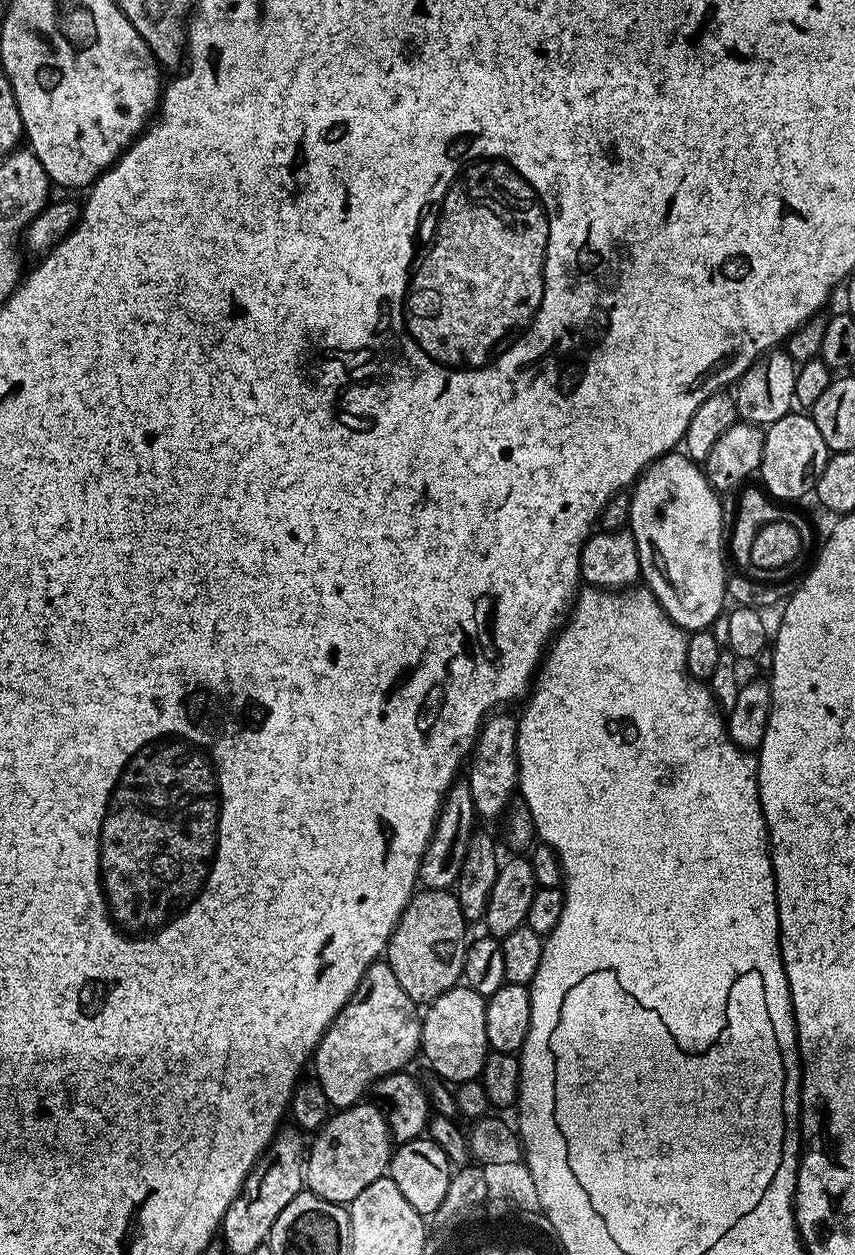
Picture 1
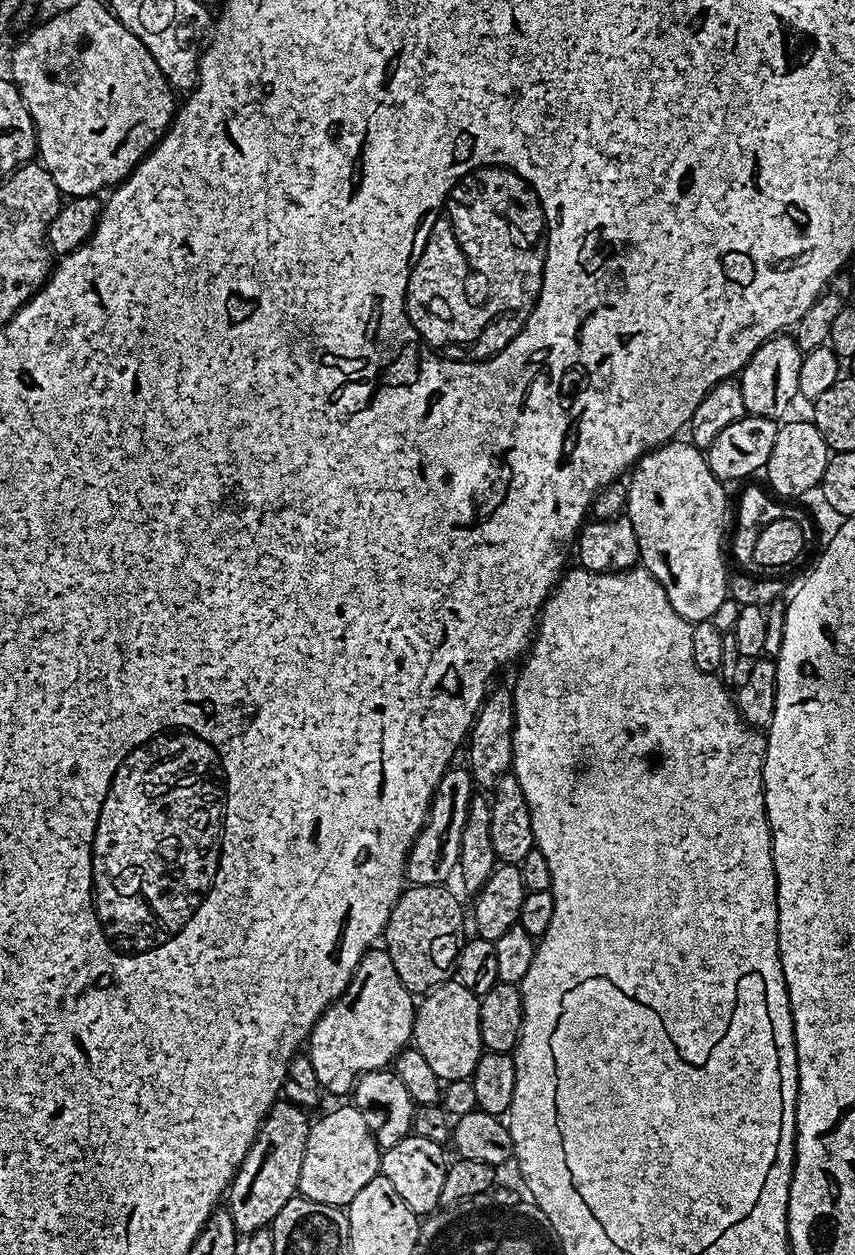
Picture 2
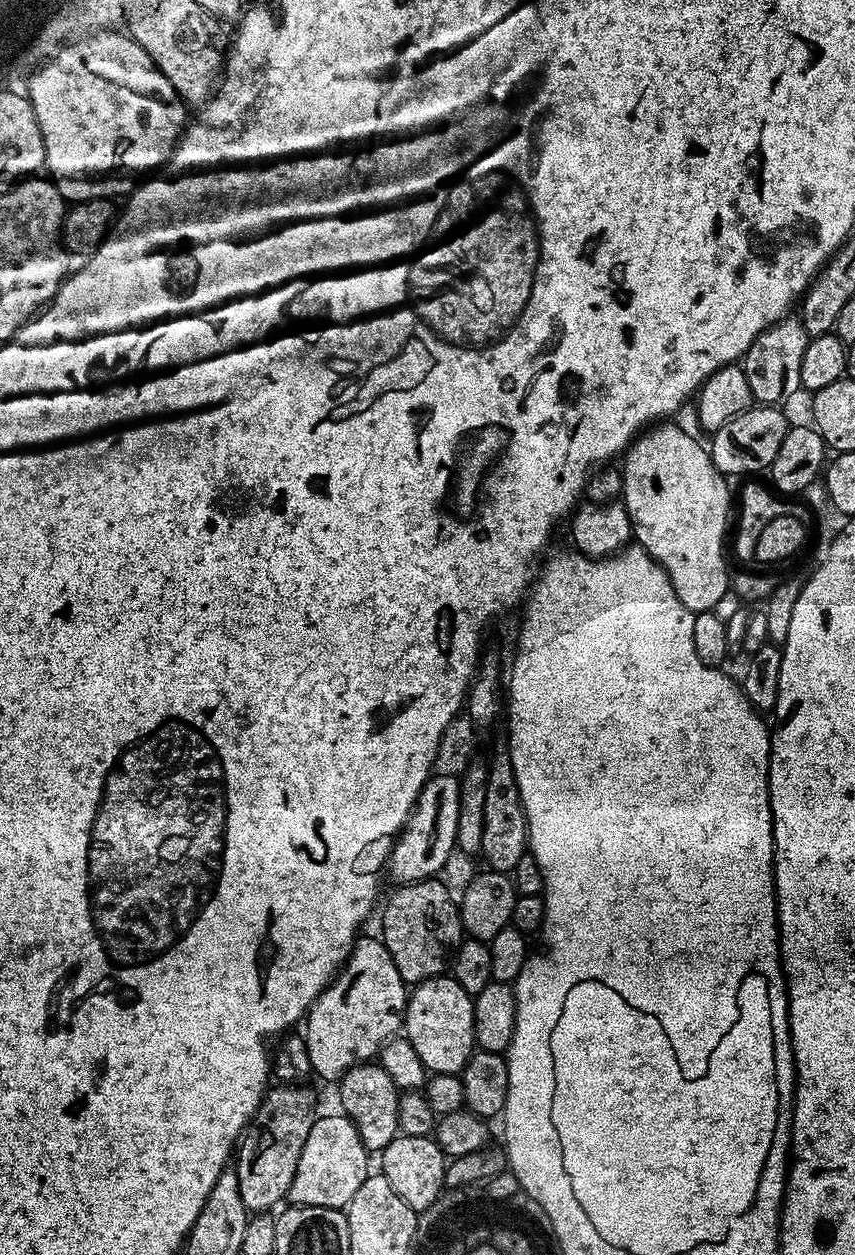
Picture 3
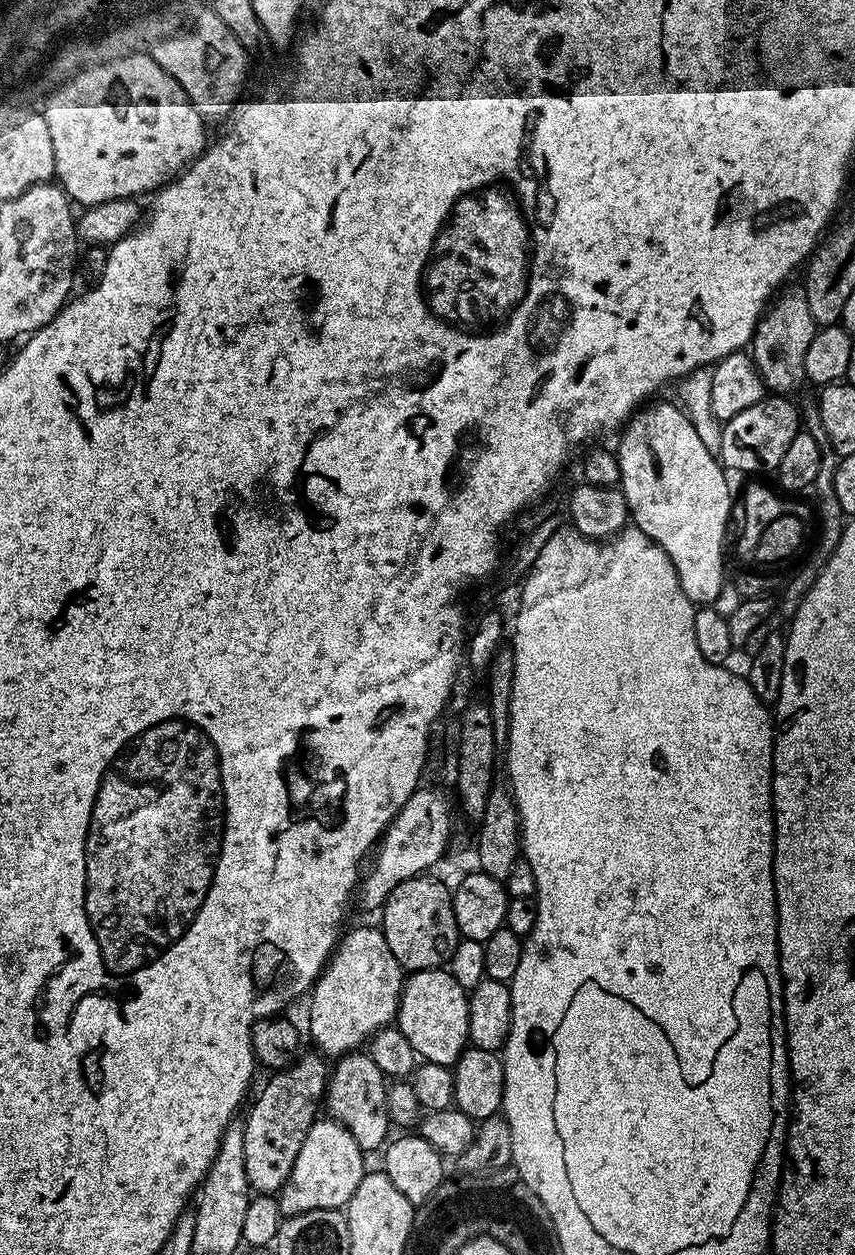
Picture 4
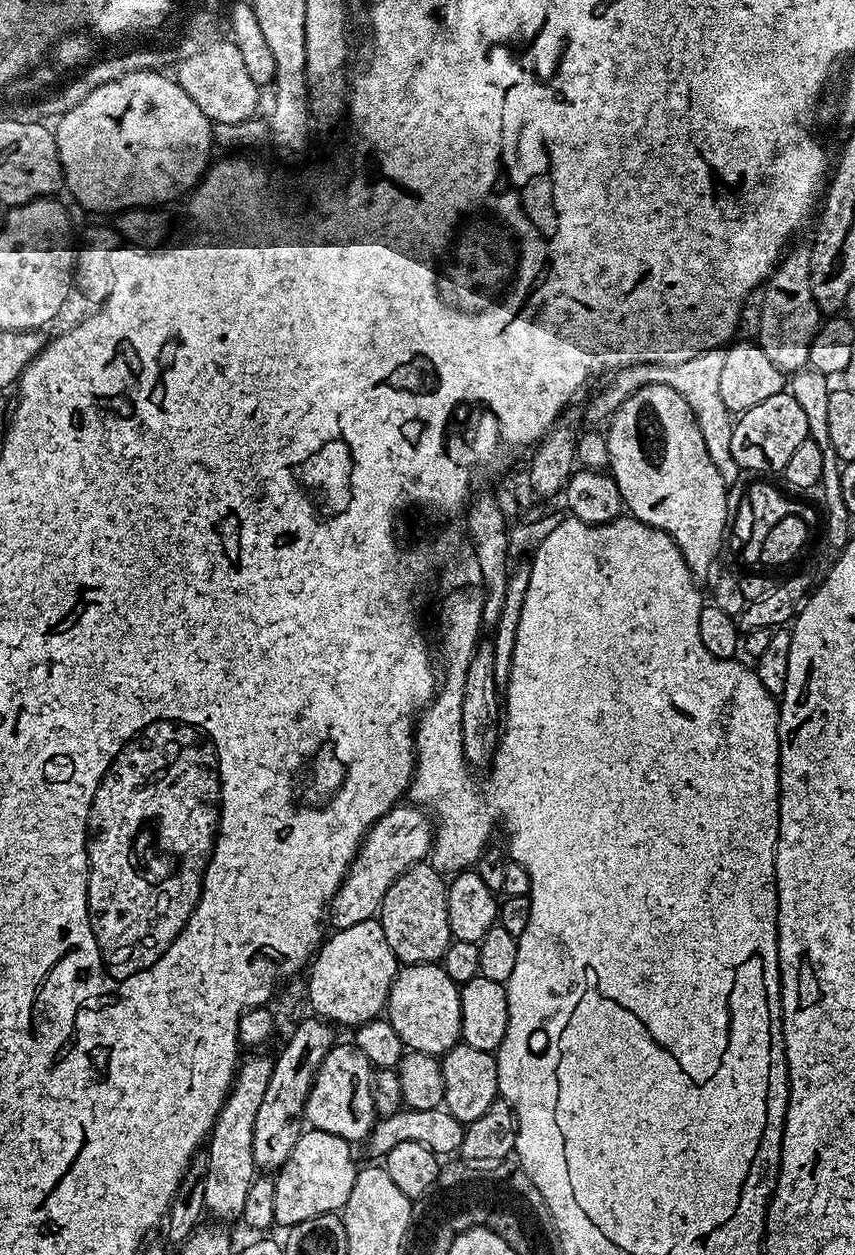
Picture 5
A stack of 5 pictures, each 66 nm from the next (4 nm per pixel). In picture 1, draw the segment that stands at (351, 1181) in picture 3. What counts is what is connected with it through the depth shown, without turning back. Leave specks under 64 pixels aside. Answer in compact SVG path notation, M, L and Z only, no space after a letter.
M361 1102L355 1104L353 1108L341 1108L335 1114L329 1115L327 1122L321 1126L319 1132L311 1137L312 1149L307 1149L306 1163L304 1166L304 1182L307 1191L314 1193L318 1198L322 1198L326 1202L334 1202L341 1206L351 1205L354 1198L358 1198L358 1194L362 1194L362 1190L366 1190L366 1186L370 1186L370 1182L374 1182L379 1176L385 1175L388 1171L388 1161L392 1158L394 1151L394 1141L388 1131L388 1121L385 1120L383 1111L375 1103L368 1104L369 1102Z

